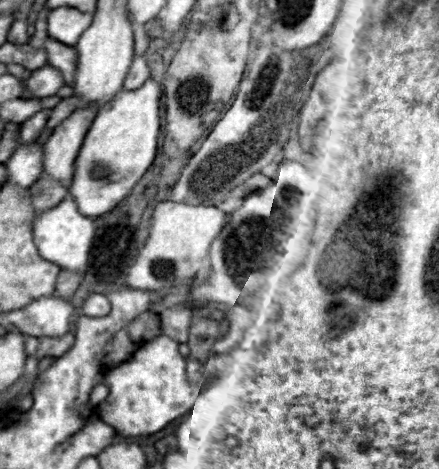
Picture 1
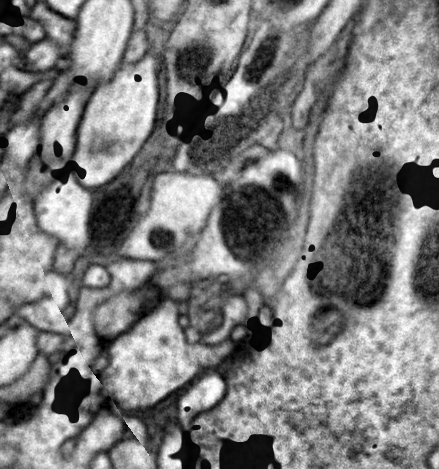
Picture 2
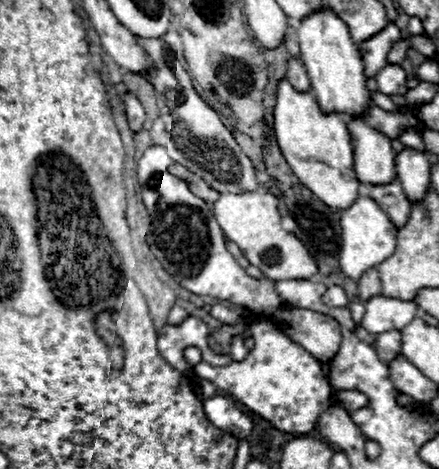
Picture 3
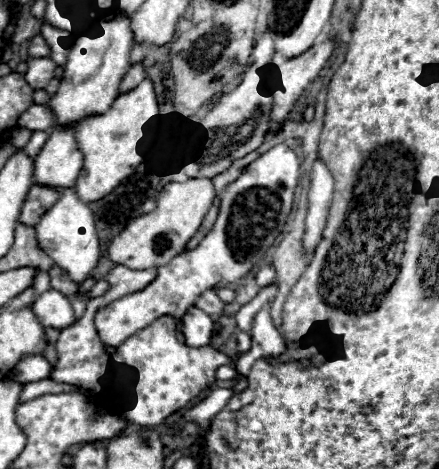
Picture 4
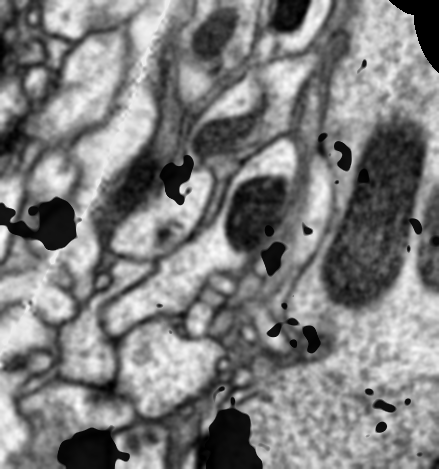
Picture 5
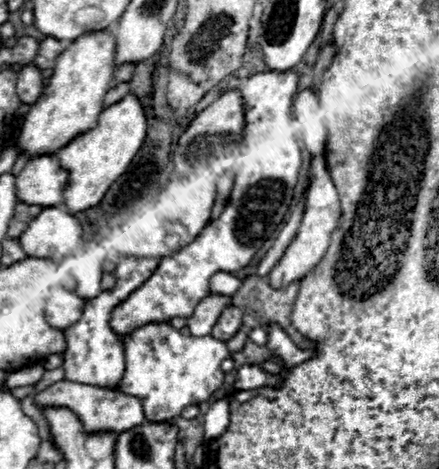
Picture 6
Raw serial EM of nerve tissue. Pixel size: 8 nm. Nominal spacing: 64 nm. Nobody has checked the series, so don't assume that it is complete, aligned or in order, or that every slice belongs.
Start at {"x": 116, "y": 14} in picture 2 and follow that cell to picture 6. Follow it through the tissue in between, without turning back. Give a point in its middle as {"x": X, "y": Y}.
{"x": 73, "y": 102}

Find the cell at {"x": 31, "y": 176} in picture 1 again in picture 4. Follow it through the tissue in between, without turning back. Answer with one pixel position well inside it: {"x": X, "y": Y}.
{"x": 2, "y": 211}

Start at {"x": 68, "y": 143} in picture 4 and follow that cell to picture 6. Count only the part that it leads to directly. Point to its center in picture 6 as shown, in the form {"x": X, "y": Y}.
{"x": 42, "y": 184}

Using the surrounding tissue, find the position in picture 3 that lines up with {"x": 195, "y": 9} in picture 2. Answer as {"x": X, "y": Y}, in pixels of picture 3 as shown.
{"x": 236, "y": 30}

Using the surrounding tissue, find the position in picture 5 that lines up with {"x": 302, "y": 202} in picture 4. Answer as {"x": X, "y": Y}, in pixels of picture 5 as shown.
{"x": 304, "y": 195}

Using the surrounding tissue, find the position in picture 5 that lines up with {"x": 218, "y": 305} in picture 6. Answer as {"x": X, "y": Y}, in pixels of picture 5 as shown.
{"x": 212, "y": 303}

